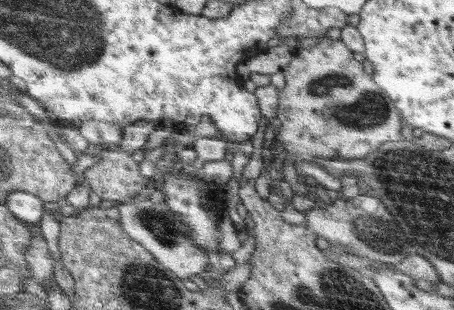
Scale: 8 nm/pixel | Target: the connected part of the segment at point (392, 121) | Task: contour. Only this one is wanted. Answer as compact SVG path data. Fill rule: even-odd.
M328 37L309 42L299 48L294 58L281 72L285 76L285 86L279 89L278 106L275 116L280 120L280 130L276 139L291 155L314 161L315 158L366 158L386 141L401 138L402 116L397 107L388 102L387 94L372 82L370 74L364 72L362 64L353 57L350 50L339 39Z

